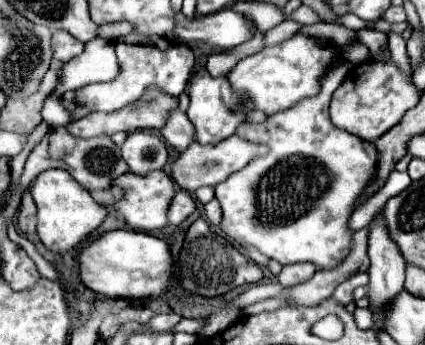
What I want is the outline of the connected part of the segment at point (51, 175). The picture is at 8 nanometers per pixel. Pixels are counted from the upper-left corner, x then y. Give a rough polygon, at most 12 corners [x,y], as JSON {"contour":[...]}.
{"contour":[[64,170],[30,186],[38,238],[52,252],[74,248],[106,216]]}

